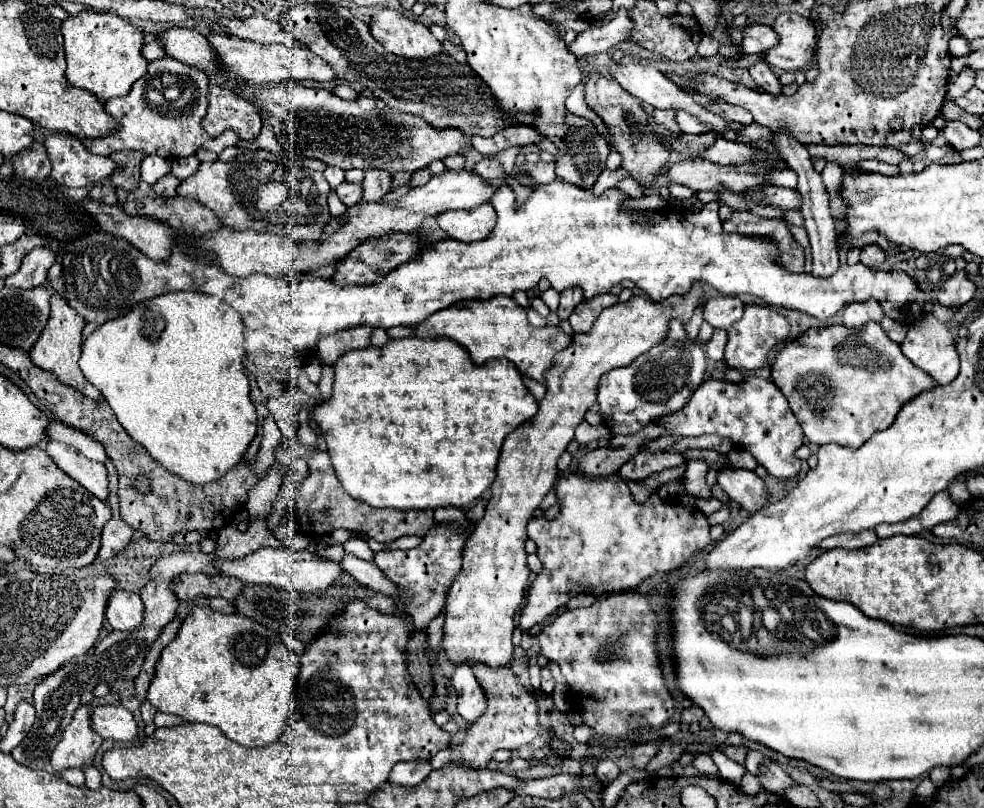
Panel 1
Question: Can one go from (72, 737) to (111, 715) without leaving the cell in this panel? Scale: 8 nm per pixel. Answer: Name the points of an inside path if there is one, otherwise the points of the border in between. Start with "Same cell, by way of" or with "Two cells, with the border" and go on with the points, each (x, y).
Two cells, with the border (104, 741), (104, 738), (100, 737), (92, 729), (92, 709), (101, 704), (105, 706), (121, 705)

